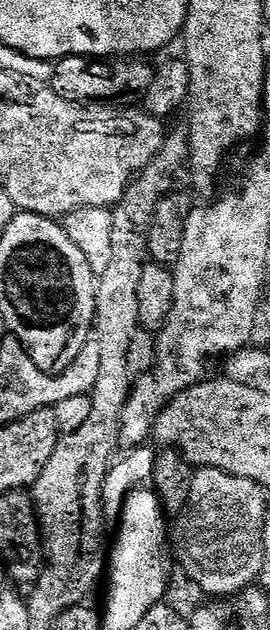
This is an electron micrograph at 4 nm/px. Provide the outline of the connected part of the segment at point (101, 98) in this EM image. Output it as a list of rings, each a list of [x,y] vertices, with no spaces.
[[[71,54],[55,63],[56,71],[51,87],[58,96],[71,102],[85,104],[112,104],[115,98],[124,98],[127,94],[143,95],[154,80],[156,66],[147,62],[144,56],[109,56],[107,58],[89,58],[87,54]]]

